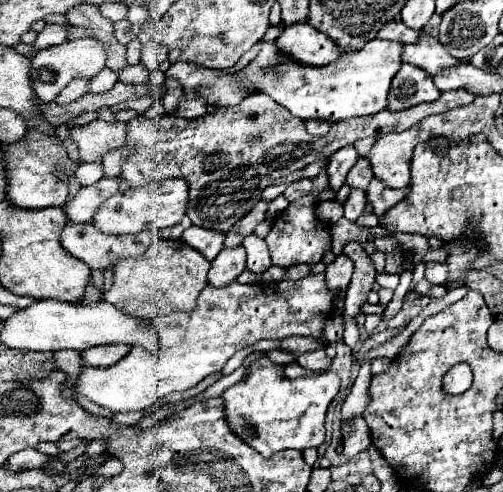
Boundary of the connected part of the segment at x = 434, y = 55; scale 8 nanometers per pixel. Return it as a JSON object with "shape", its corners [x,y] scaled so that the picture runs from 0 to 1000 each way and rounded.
{"shape":[[[841,69],[841,77],[829,89],[805,89],[801,126],[833,134],[833,138],[841,138],[841,142],[849,142],[853,150],[865,154],[865,150],[893,142],[901,134],[917,134],[928,122],[901,118],[869,77]]]}

